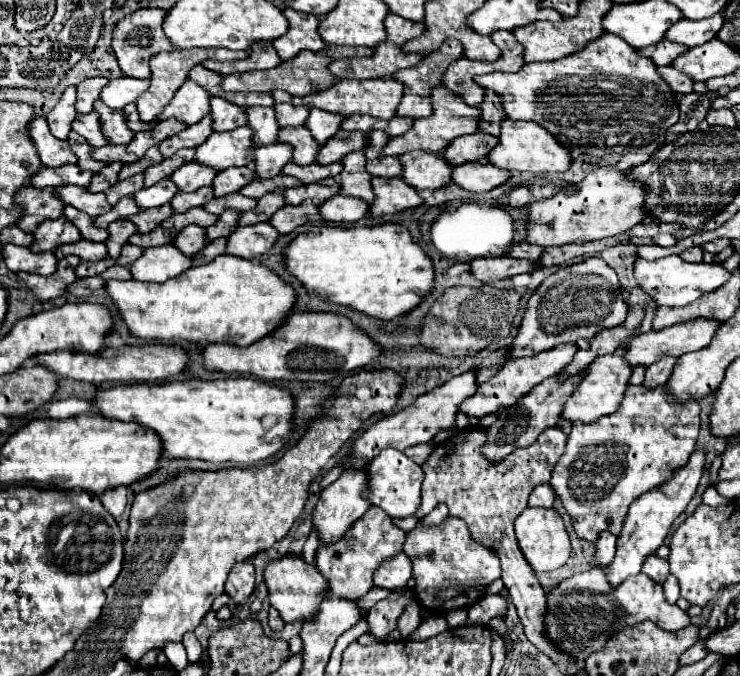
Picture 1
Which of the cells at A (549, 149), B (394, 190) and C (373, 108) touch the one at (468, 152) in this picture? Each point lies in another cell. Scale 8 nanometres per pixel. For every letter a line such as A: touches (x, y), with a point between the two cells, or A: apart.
A: touches (491, 149)
B: apart
C: apart

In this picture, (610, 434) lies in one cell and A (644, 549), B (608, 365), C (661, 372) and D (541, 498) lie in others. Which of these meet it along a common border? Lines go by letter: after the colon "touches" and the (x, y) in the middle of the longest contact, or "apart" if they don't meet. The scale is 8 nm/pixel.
A: touches (651, 491)
B: touches (604, 414)
C: touches (651, 388)
D: touches (552, 490)

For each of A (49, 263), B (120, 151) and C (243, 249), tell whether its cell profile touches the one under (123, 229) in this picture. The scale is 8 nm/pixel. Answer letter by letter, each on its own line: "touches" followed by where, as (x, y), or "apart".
A: apart
B: apart
C: apart

